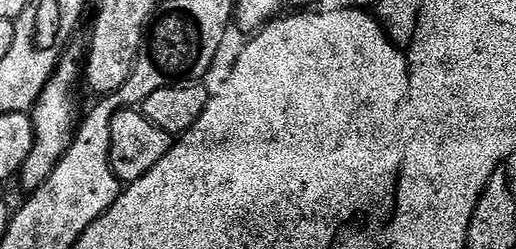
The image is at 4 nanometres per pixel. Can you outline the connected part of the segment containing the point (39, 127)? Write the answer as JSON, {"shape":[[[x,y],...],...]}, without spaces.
{"shape":[[[72,45],[61,54],[60,63],[54,69],[50,81],[42,89],[35,107],[30,114],[34,125],[34,147],[30,157],[26,157],[26,165],[22,165],[18,176],[18,184],[24,193],[37,191],[44,182],[54,173],[58,161],[66,153],[66,149],[72,143],[72,137],[78,126],[78,115],[76,119],[76,82],[82,79],[82,64],[86,59],[86,51],[83,46]]]}

